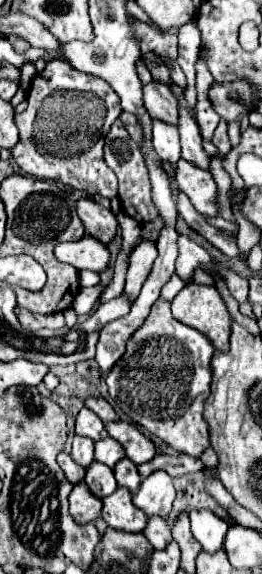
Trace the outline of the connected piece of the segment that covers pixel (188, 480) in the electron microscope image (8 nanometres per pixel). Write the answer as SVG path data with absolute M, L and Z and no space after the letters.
M196 472L196 474L186 474L180 478L174 478L174 488L176 488L176 500L174 500L174 508L168 516L168 522L174 524L176 518L182 512L190 512L194 508L208 508L212 510L216 516L220 516L222 520L226 520L228 524L232 524L234 520L230 518L230 514L218 506L218 502L206 492L204 486L204 474Z

